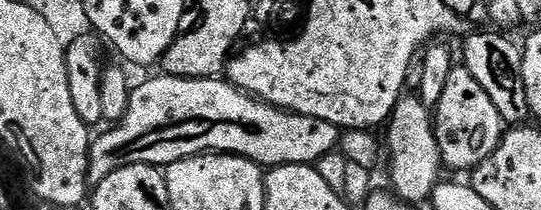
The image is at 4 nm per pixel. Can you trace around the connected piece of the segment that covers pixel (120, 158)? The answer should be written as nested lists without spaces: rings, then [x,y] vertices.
[[[164,73],[158,79],[149,79],[132,88],[127,113],[119,122],[112,124],[101,136],[92,140],[89,149],[89,181],[97,184],[103,177],[111,177],[115,169],[123,169],[136,163],[151,163],[166,168],[180,159],[206,153],[239,155],[250,159],[265,169],[287,165],[320,164],[324,155],[338,150],[343,134],[342,128],[331,125],[331,121],[319,121],[315,117],[297,115],[294,111],[280,111],[279,108],[255,99],[246,91],[239,91],[232,83],[221,77],[212,79],[184,79]]]

